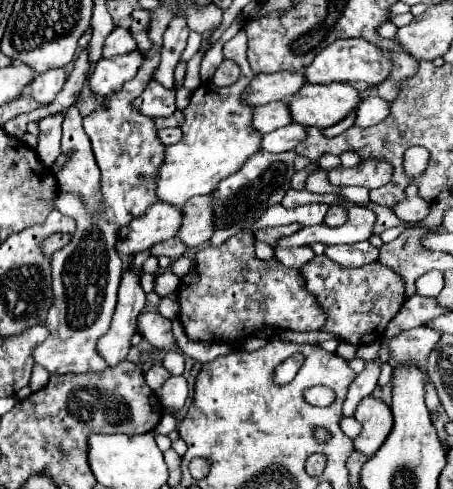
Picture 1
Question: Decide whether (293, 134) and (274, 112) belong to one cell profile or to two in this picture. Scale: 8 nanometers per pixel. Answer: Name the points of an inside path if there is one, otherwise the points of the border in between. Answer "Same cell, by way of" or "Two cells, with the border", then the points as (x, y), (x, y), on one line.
Two cells, with the border (262, 136), (264, 134), (270, 133), (271, 131), (275, 131), (275, 129), (280, 129), (285, 125), (289, 125), (289, 123), (292, 122)

